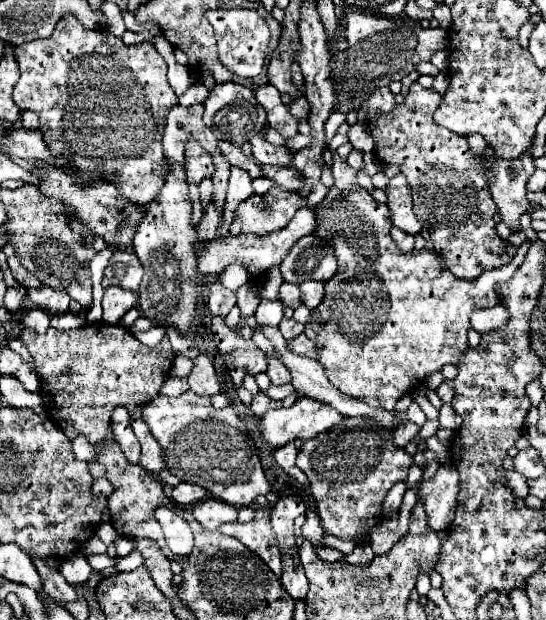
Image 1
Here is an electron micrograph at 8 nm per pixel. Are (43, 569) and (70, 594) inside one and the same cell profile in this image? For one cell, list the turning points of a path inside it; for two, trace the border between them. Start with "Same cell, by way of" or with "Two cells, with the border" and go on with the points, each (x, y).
Same cell, by way of (59, 583)

